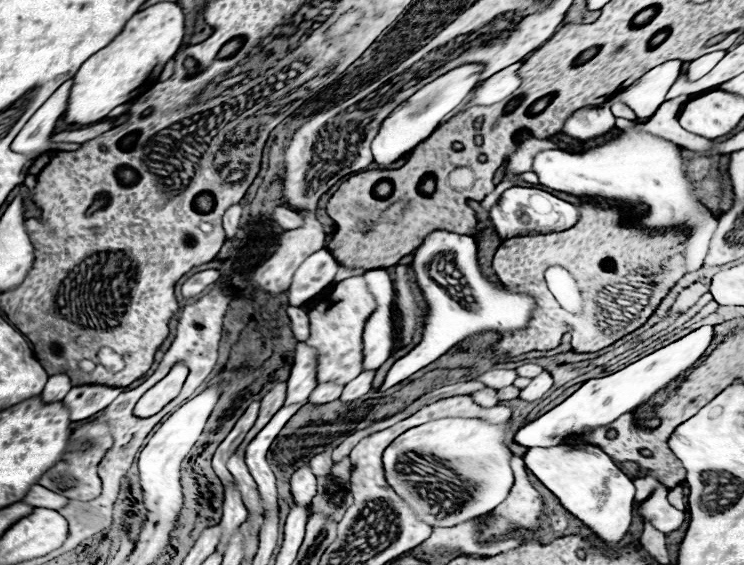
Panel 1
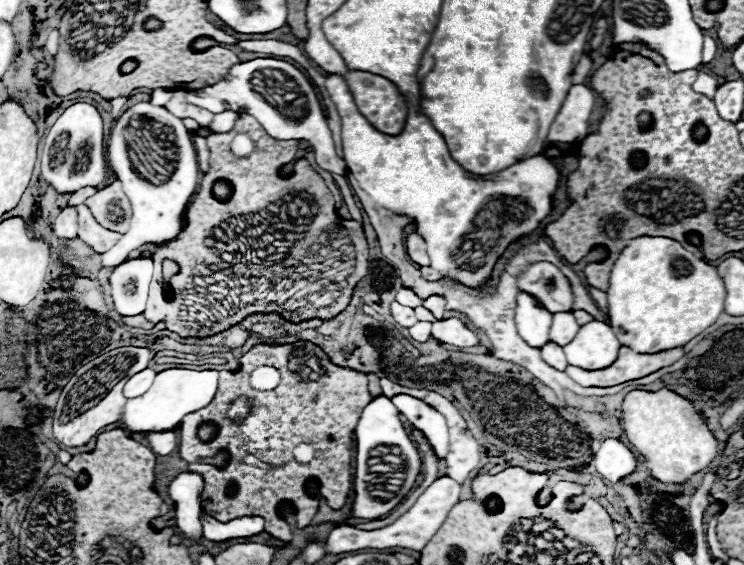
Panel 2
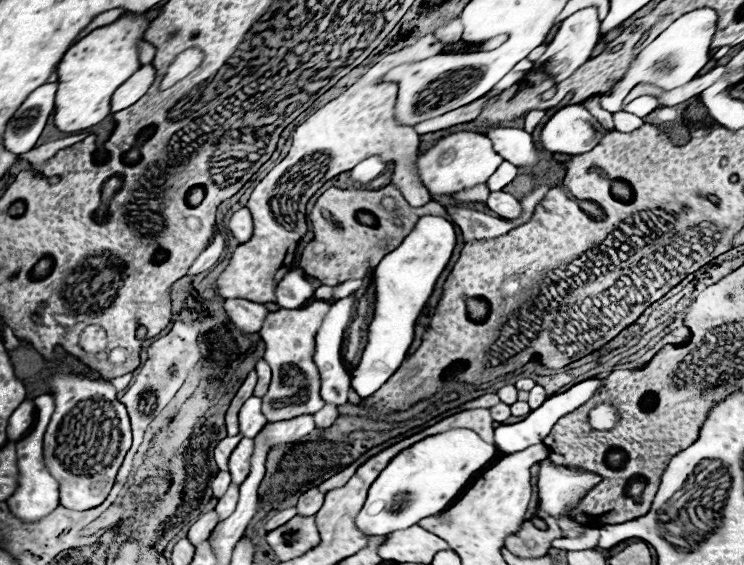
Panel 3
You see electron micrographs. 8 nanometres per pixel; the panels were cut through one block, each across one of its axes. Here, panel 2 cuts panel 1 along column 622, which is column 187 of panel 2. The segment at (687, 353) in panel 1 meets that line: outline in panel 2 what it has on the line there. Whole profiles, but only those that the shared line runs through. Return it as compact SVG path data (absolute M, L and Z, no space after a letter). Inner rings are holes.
M168 368L156 374L150 390L138 398L128 398L124 406L124 418L120 420L130 430L138 432L170 432L188 412L204 408L212 402L218 390L218 370L188 370Z

